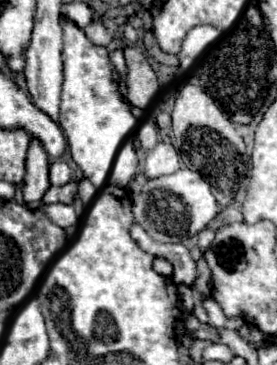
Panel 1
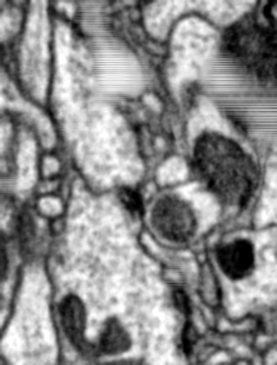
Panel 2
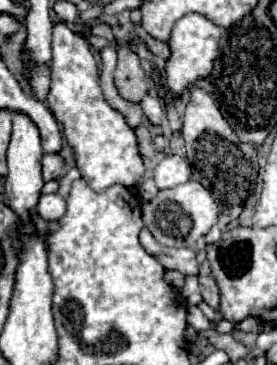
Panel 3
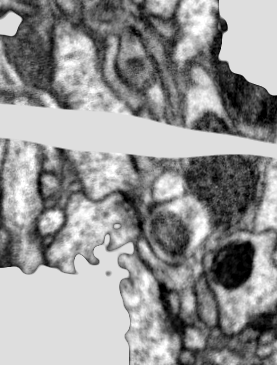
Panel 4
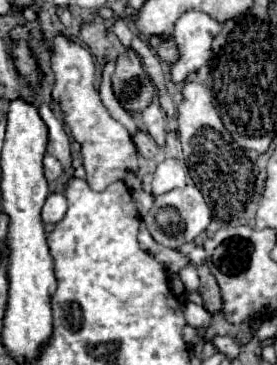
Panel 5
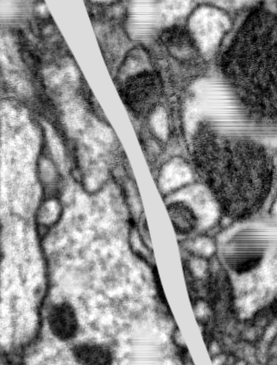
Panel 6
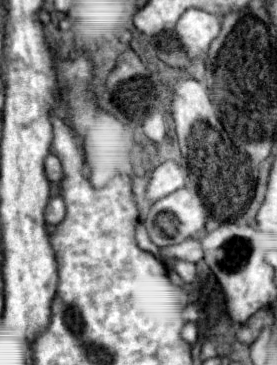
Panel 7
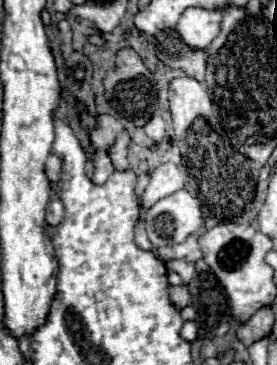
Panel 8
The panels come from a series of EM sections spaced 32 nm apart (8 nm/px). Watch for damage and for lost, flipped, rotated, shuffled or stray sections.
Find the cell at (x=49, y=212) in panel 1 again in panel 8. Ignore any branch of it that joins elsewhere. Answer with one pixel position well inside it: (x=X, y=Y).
(x=55, y=214)

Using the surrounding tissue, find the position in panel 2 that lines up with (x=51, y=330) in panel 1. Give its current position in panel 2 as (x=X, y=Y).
(x=63, y=339)

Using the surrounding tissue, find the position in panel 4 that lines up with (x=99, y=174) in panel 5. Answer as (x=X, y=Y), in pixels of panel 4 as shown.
(x=97, y=185)

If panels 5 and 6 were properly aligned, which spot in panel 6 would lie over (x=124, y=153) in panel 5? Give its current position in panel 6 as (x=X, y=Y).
(x=117, y=156)

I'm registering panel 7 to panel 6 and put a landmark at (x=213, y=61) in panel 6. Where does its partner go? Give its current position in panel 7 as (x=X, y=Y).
(x=202, y=66)

